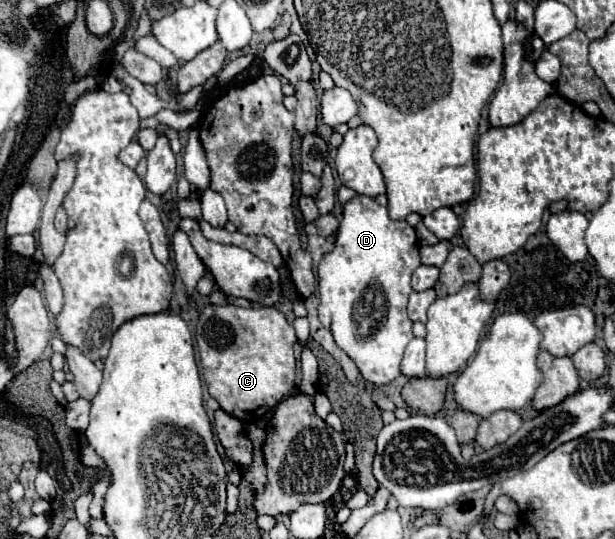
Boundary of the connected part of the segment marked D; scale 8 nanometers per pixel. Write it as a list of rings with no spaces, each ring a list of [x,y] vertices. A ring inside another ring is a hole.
[[[355,195],[349,203],[345,203],[343,207],[343,221],[339,225],[339,231],[337,231],[337,241],[335,241],[335,247],[333,251],[325,253],[319,267],[317,267],[317,275],[319,275],[319,297],[321,297],[321,303],[319,303],[319,319],[321,323],[333,333],[333,339],[337,343],[339,349],[343,349],[351,359],[353,363],[359,367],[361,375],[369,381],[369,383],[375,383],[375,385],[387,385],[391,383],[399,373],[401,373],[401,359],[403,359],[403,351],[407,347],[407,343],[413,339],[413,331],[411,331],[411,319],[407,317],[407,299],[411,295],[411,273],[421,265],[419,261],[419,243],[417,243],[417,233],[415,229],[407,223],[407,221],[395,221],[389,217],[389,211],[387,207],[381,207],[375,199],[371,197],[365,197],[365,195]]]

